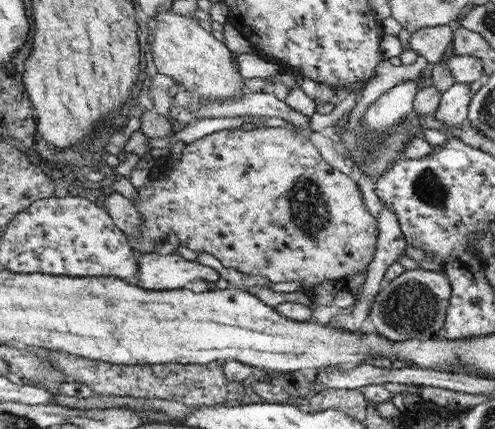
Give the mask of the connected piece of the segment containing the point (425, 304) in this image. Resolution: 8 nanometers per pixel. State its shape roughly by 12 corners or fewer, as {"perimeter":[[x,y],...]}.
{"perimeter":[[405,271],[369,307],[379,337],[427,341],[445,323],[451,283]]}

